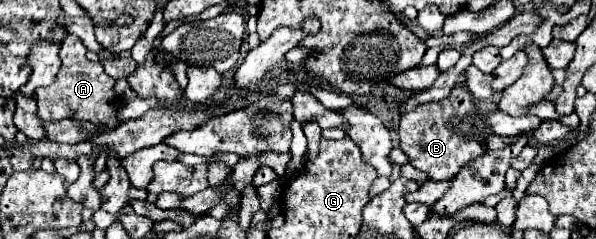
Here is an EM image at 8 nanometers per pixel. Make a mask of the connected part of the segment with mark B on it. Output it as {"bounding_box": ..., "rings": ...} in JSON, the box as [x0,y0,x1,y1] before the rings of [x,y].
{"bounding_box":[399,86,483,180],"rings":[[[455,86],[447,98],[439,102],[421,104],[401,118],[401,128],[399,128],[401,150],[411,158],[411,164],[417,170],[429,174],[429,180],[451,180],[467,162],[471,162],[471,158],[483,154],[479,136],[461,134],[449,124],[455,118],[469,118],[473,108],[475,104],[471,100],[467,86]]]}

